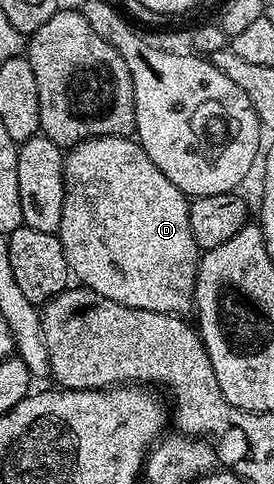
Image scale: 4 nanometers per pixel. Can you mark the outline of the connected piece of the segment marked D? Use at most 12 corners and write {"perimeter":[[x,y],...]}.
{"perimeter":[[127,137],[64,158],[71,276],[193,312],[189,198]]}

